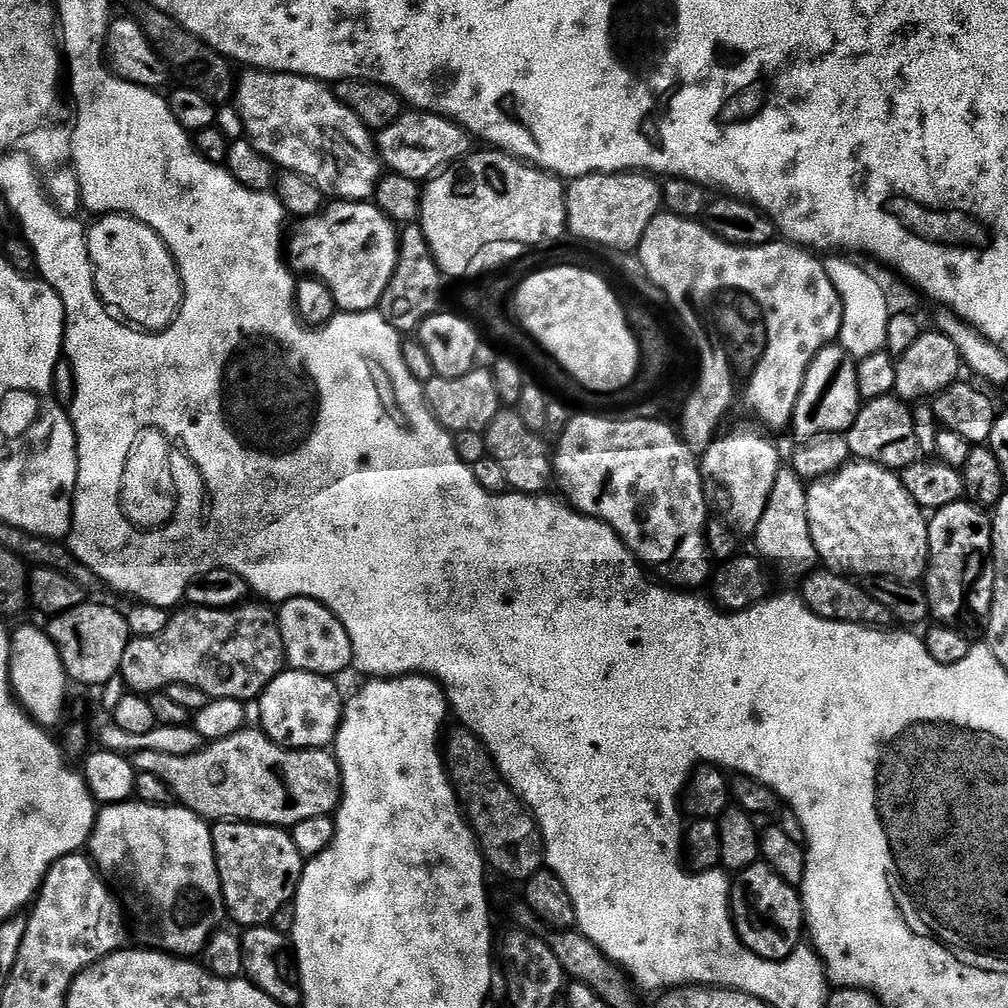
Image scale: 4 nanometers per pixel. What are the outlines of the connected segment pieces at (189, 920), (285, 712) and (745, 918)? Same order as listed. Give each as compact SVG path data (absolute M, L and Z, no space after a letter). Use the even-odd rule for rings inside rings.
M130 802L123 808L119 805L104 806L97 811L96 824L92 828L92 838L90 841L90 859L96 866L96 871L104 877L105 881L113 889L120 888L119 895L122 897L123 903L126 905L129 913L140 911L145 912L152 920L140 920L136 924L136 928L140 931L140 936L145 940L147 947L152 950L176 950L172 948L196 948L202 950L208 945L208 940L213 932L221 927L220 919L225 919L226 909L224 907L224 891L220 885L220 875L218 874L218 866L216 865L216 855L214 854L214 842L212 841L212 828L209 821L204 817L196 815L186 807L174 806L171 808L161 808L157 804L145 804L143 802Z
M281 672L258 700L259 727L264 735L289 750L324 750L335 745L346 703L345 697L340 697L336 683L335 679L314 676L309 672Z
M763 862L748 868L742 874L742 880L744 880L744 905L741 908L739 905L734 912L736 932L739 933L740 940L754 955L764 960L777 962L788 960L796 953L797 948L801 947L803 940L800 939L805 939L806 936L806 917L801 893L791 888L782 878L778 878L778 874L774 874L772 867Z

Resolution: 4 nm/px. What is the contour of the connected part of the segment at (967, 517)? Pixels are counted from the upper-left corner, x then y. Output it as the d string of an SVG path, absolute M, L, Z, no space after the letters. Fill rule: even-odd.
M961 502L945 508L935 509L928 521L928 570L926 591L928 593L928 610L931 619L940 626L956 626L964 616L960 603L968 596L968 583L975 572L987 573L992 558L992 517L985 509L971 503Z

